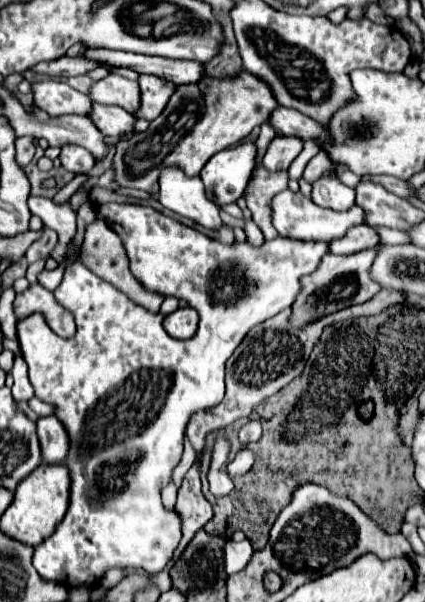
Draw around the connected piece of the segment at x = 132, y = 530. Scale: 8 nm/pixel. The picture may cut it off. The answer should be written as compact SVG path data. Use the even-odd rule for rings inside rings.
M105 204L97 206L97 218L105 220L119 232L127 248L131 272L149 290L186 300L188 305L199 312L201 320L193 338L175 340L167 336L163 328L165 316L161 313L141 308L121 290L85 270L85 266L69 266L53 296L65 310L73 314L77 334L73 338L59 338L45 324L43 314L31 314L17 322L17 340L29 366L29 382L35 390L35 396L55 408L55 416L63 422L69 436L69 452L63 460L63 466L69 468L71 476L69 510L57 524L57 530L33 552L35 570L45 580L53 580L65 586L75 586L81 582L93 584L111 566L139 566L147 572L159 572L165 568L181 540L181 524L175 512L167 512L163 508L161 490L171 482L173 468L181 460L185 428L191 416L199 410L213 408L223 400L225 362L233 356L235 348L243 342L251 328L291 306L295 294L299 292L299 278L303 274L311 274L311 270L315 270L319 264L319 258L327 254L327 242L303 242L283 236L265 242L261 248L253 248L249 244L225 246L147 206ZM105 466L111 466L119 472L123 488L103 488Z

